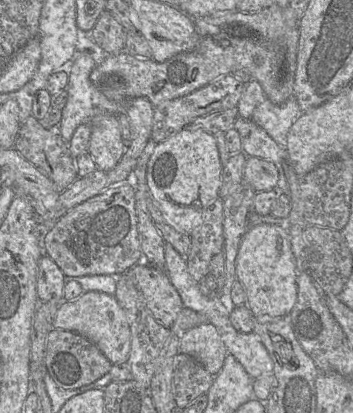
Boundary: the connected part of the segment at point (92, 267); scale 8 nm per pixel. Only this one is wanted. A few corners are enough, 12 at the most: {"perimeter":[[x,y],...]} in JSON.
{"perimeter":[[124,183],[44,231],[67,279],[121,276],[143,260]]}

